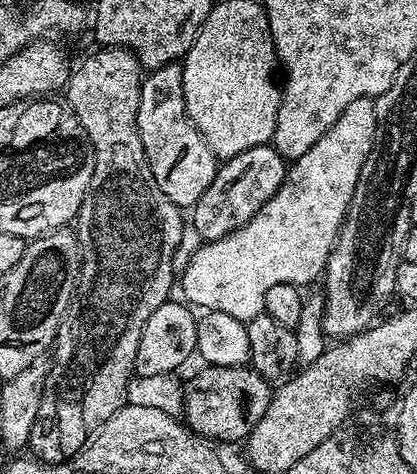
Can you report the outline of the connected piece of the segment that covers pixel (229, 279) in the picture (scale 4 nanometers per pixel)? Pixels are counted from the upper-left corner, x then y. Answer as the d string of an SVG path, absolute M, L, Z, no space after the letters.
M371 99L351 101L351 105L347 105L347 109L343 109L343 113L339 113L339 121L335 121L335 125L331 125L331 129L327 129L327 133L323 133L323 137L319 137L319 141L315 141L315 145L311 145L311 149L307 149L307 153L303 153L303 157L292 160L288 164L283 185L279 185L279 189L271 197L271 201L267 201L267 205L263 205L263 209L259 209L259 213L252 215L242 227L235 228L227 237L202 242L201 246L197 248L196 253L187 261L185 270L180 272L179 275L179 291L181 287L182 293L185 294L183 299L186 304L192 305L194 308L203 307L199 309L204 309L206 312L222 311L223 313L230 314L231 317L248 321L262 314L267 289L272 289L274 285L295 285L296 287L304 288L306 286L305 283L311 282L312 279L320 280L322 278L325 263L329 259L331 252L333 252L333 246L337 243L337 234L341 232L345 214L351 205L351 197L355 193L355 185L359 181L359 173L363 169L363 165L373 148L375 129L377 128L376 108L376 102Z

